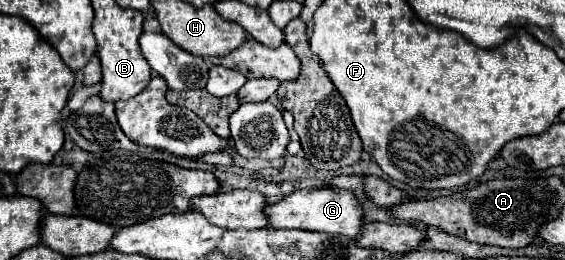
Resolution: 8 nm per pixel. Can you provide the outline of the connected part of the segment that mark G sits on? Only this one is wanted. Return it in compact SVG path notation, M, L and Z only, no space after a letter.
M301 189L283 197L279 203L267 205L263 213L269 219L269 227L273 229L307 229L329 235L347 235L353 239L361 233L363 219L359 201L351 191L345 189Z

